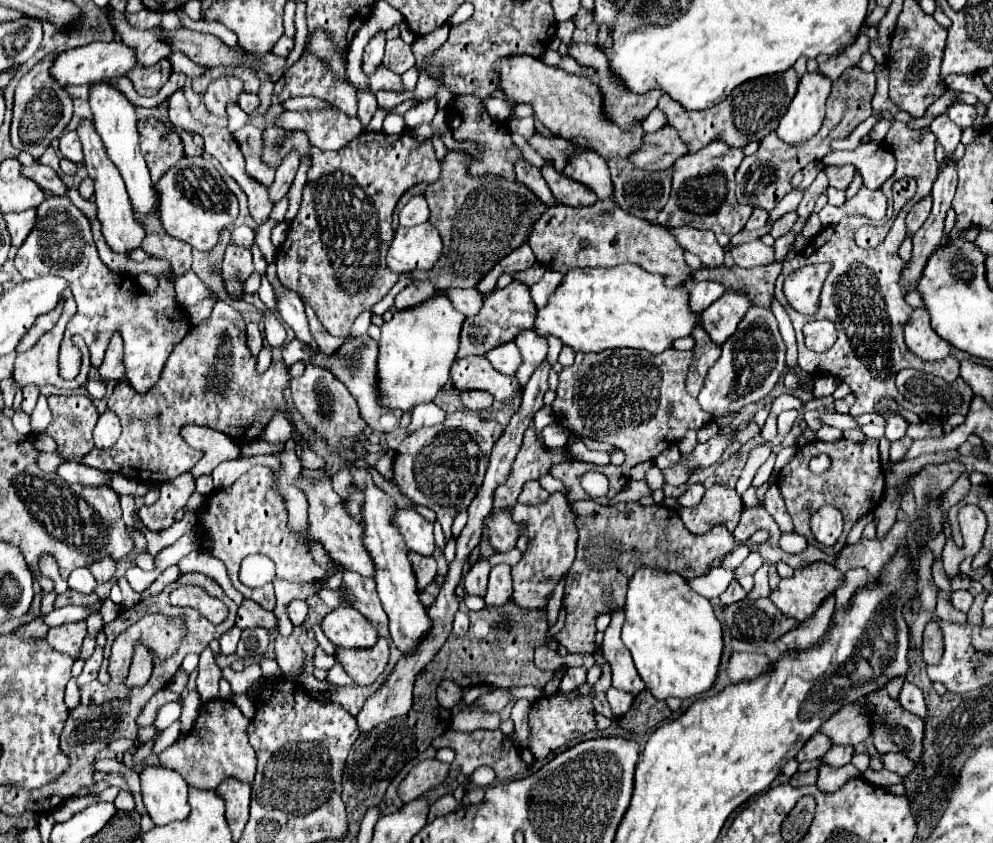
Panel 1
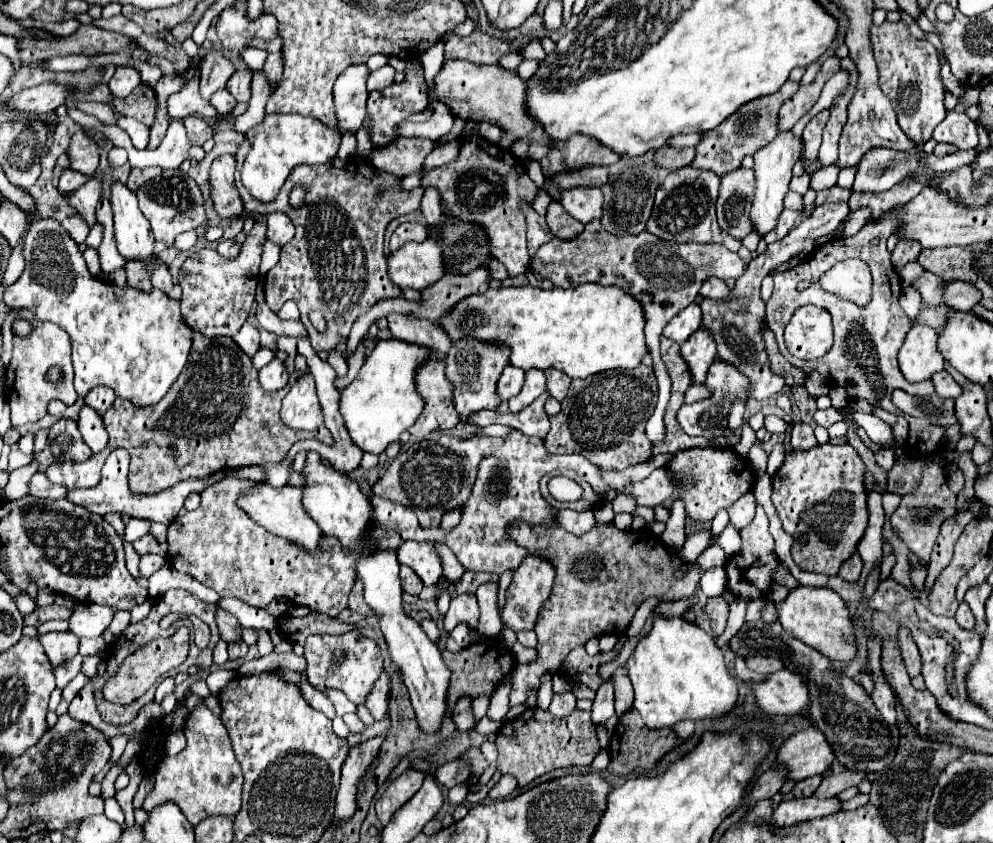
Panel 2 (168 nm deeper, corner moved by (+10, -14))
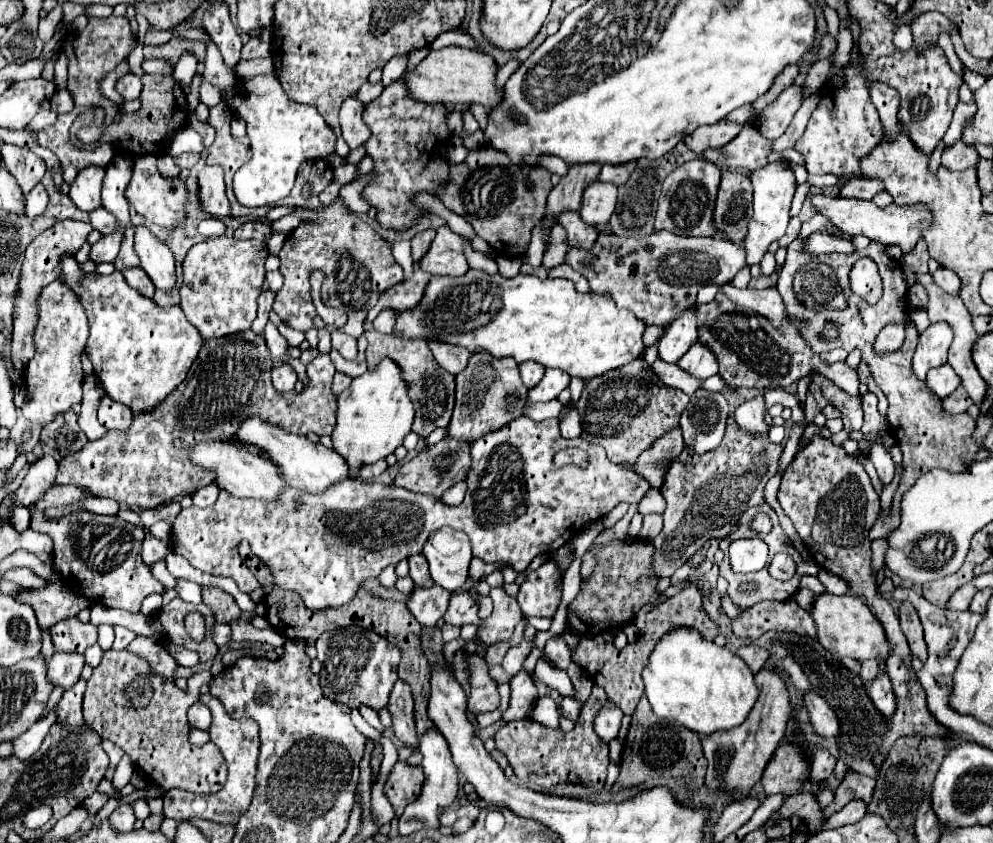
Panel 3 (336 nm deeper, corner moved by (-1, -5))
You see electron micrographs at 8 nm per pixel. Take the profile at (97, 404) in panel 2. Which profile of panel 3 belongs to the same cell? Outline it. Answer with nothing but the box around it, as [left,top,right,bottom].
[99,397,131,429]

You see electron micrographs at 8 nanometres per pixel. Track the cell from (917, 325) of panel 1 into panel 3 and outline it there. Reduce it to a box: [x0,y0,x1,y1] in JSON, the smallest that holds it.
[913,321,953,381]

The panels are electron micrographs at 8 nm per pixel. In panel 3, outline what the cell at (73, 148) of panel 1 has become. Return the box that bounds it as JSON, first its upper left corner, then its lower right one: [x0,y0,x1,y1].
[69,167,105,211]

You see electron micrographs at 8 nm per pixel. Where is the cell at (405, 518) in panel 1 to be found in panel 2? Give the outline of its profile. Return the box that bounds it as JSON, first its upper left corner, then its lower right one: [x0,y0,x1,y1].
[398,542,442,586]

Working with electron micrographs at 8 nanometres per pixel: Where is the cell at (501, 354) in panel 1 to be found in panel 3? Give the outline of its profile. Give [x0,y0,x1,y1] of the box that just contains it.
[519,361,545,389]

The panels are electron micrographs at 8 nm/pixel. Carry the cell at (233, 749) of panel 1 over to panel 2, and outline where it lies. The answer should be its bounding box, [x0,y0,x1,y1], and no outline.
[144,702,242,826]

